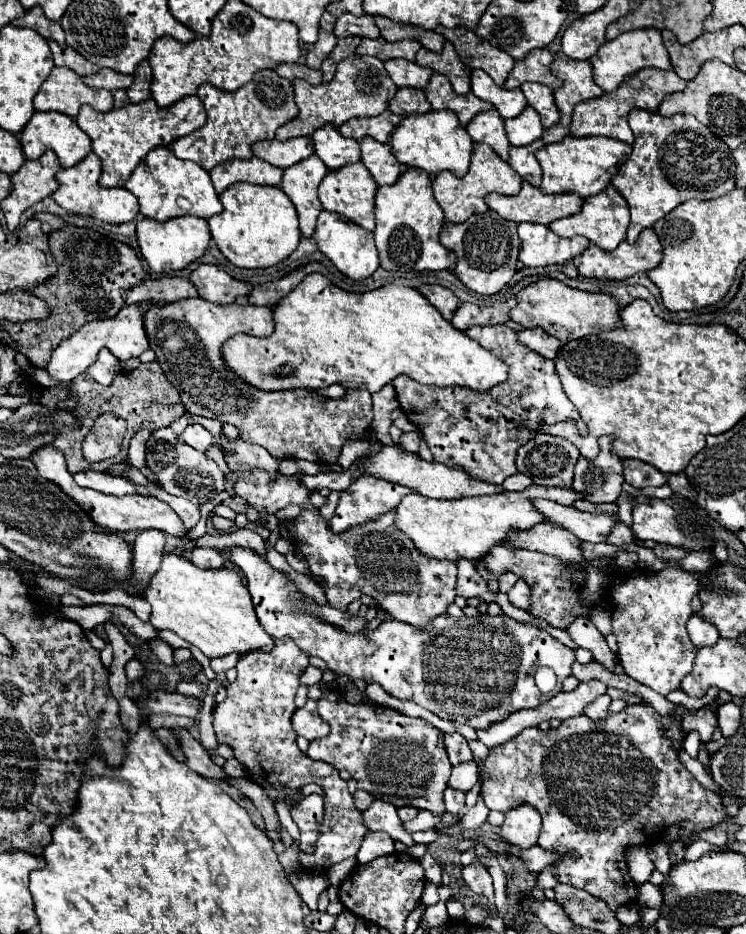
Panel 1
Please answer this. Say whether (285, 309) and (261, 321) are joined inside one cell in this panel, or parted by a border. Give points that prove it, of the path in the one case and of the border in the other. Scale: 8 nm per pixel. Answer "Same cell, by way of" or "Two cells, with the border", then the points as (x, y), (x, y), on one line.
Two cells, with the border (273, 307), (274, 332), (266, 337), (239, 333), (234, 337), (228, 338), (221, 347), (221, 355), (224, 361)

